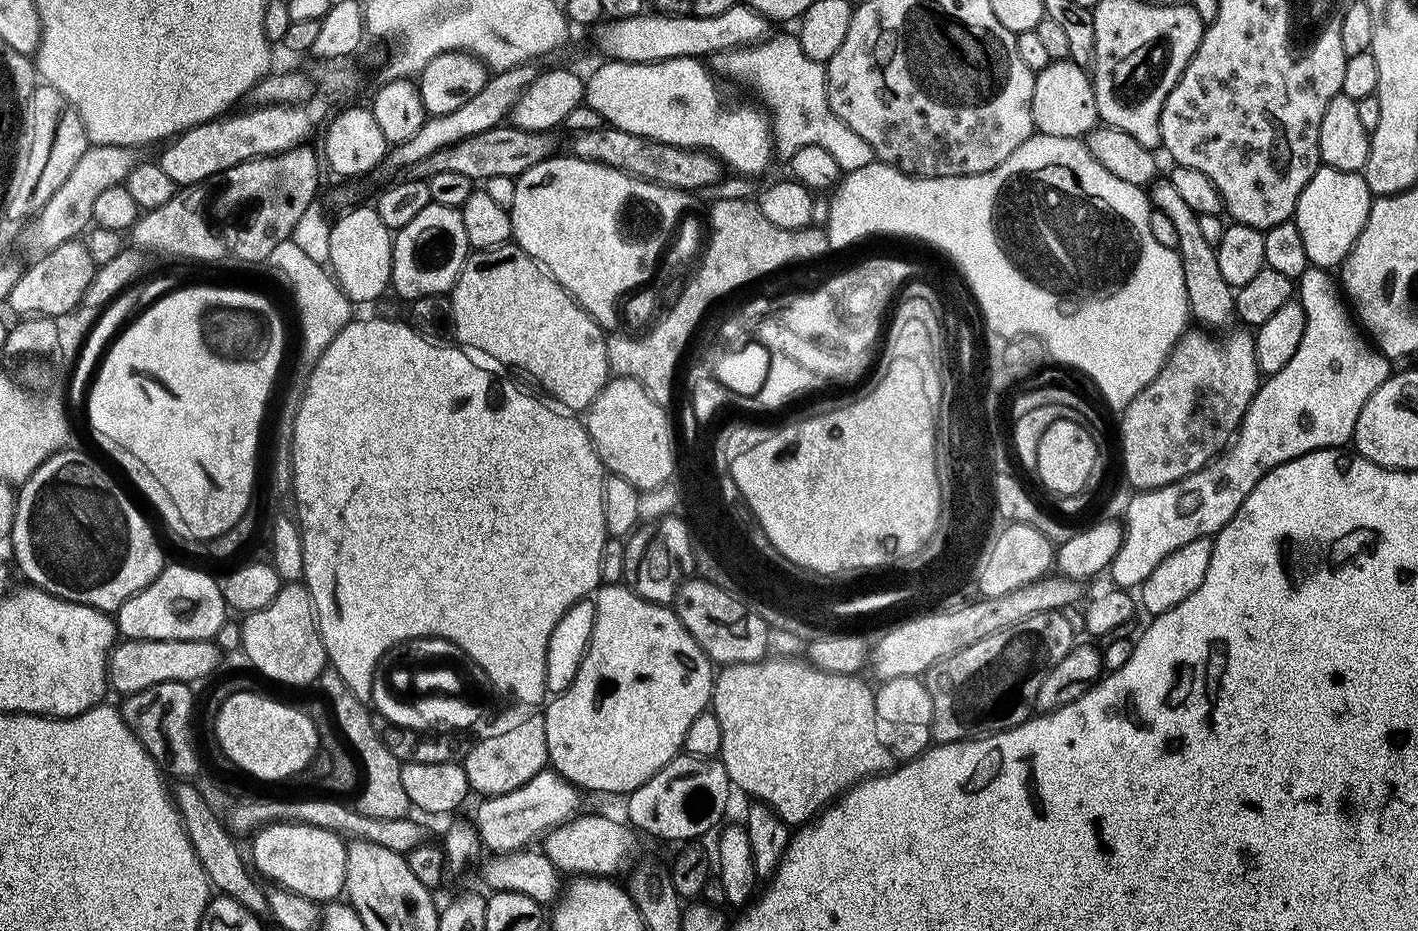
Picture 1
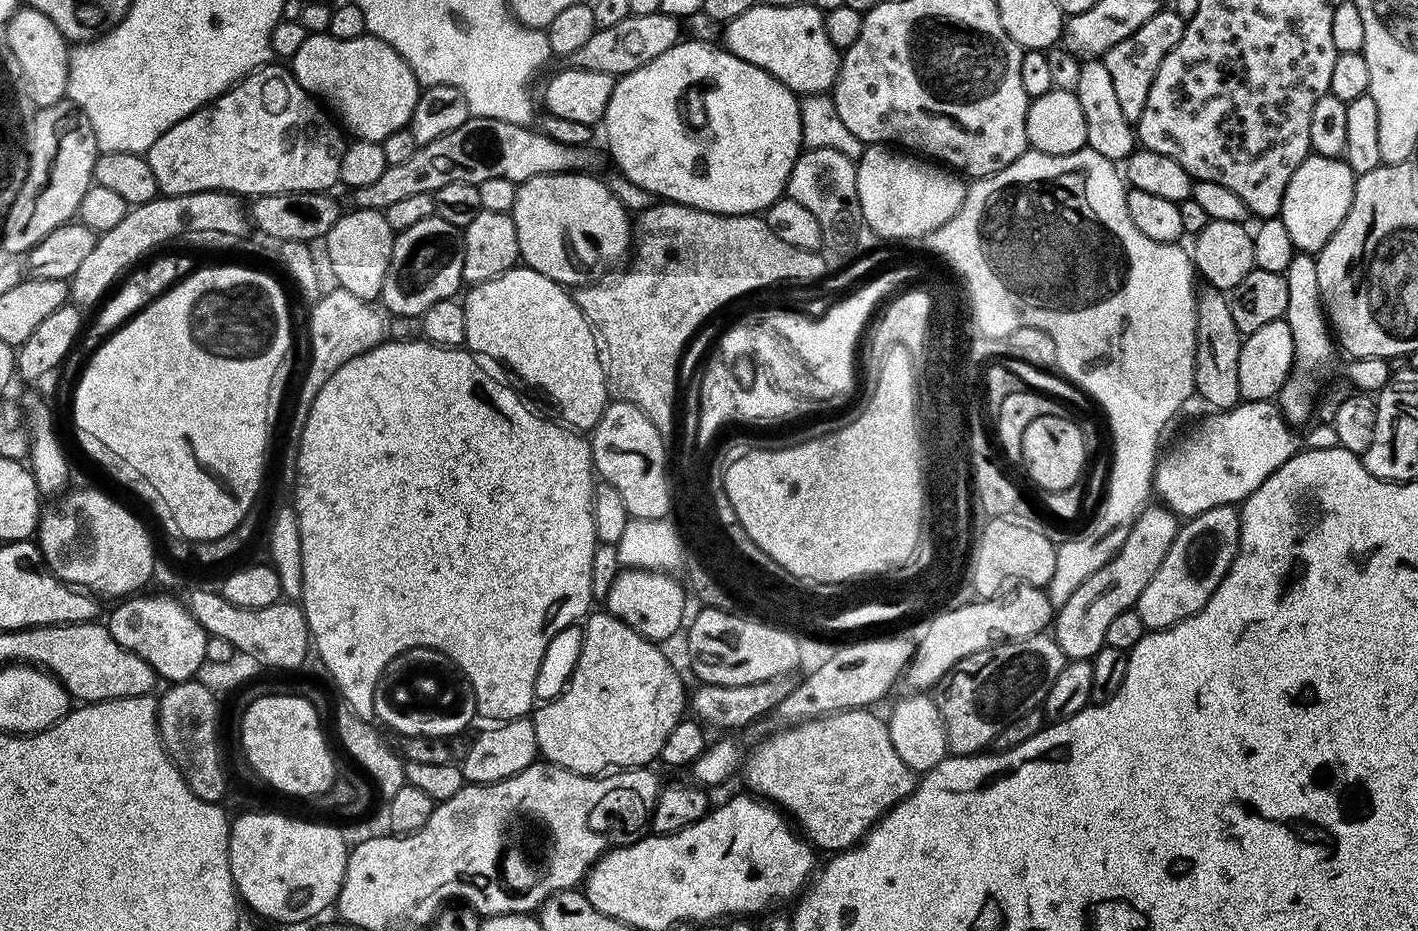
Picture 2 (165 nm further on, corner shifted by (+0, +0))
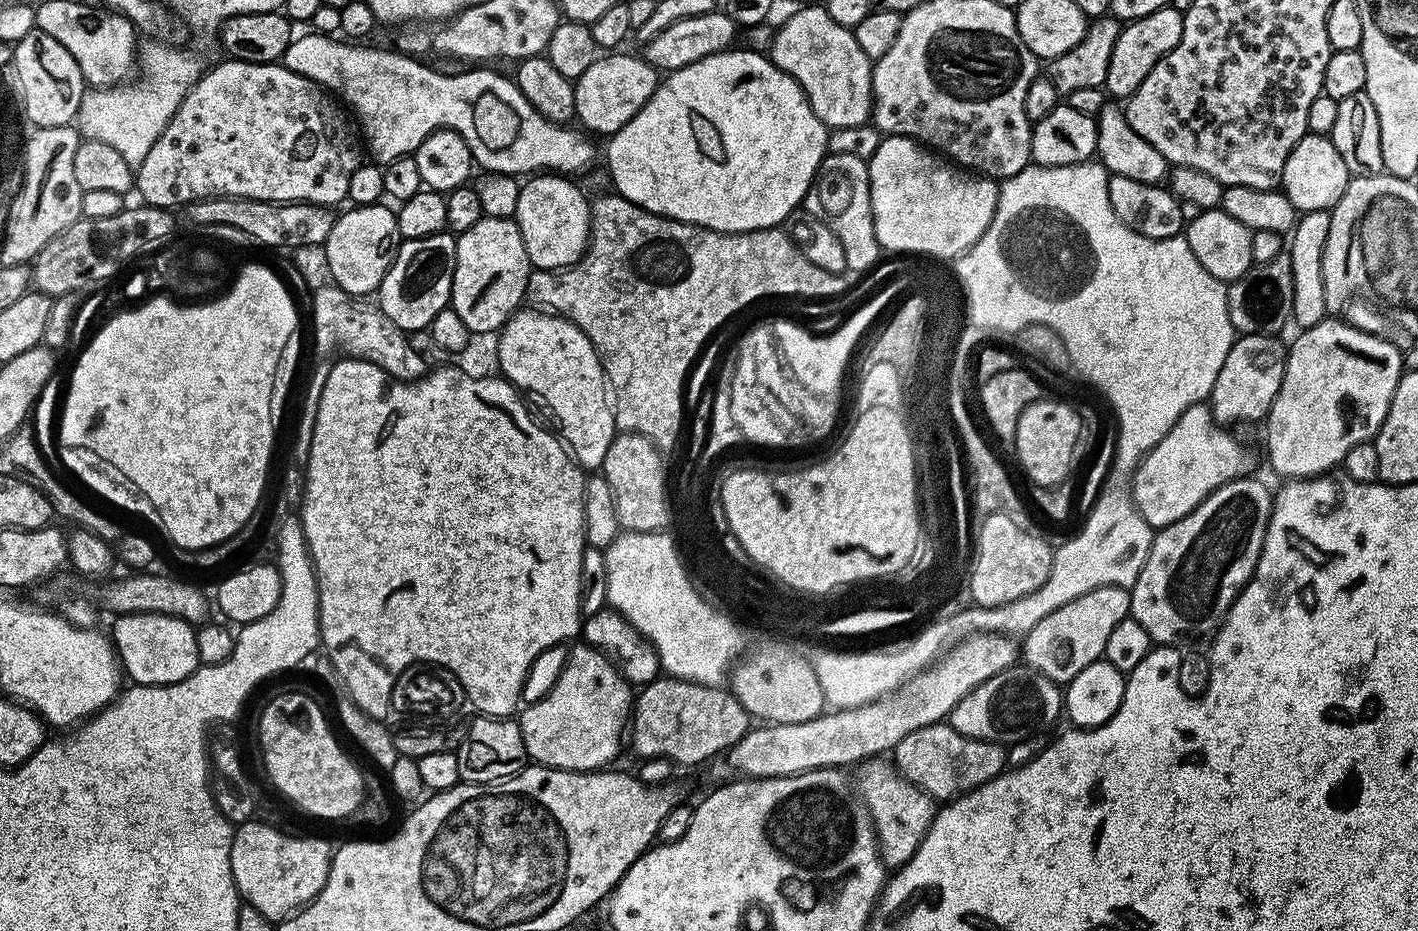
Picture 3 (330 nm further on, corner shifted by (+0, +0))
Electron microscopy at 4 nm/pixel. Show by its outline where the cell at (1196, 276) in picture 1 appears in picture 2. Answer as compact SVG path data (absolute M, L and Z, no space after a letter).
M1204 288L1196 298L1196 391L1212 410L1227 410L1241 403L1238 390L1238 354L1242 337L1230 315L1227 295L1221 289Z

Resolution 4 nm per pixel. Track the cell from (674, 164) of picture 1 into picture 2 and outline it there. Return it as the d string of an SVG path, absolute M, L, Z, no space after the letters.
M469 115L458 130L434 138L434 142L419 145L406 162L390 164L370 186L351 189L351 207L383 210L413 194L434 193L450 182L481 184L492 178L509 179L519 186L535 176L555 176L561 172L587 173L599 162L595 147L583 144L563 144L544 135L535 127L502 122L498 118Z

